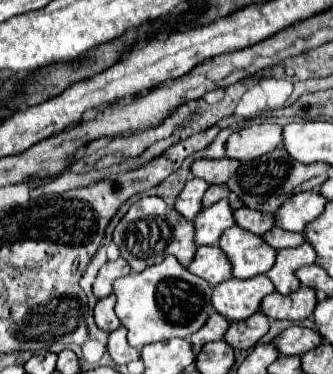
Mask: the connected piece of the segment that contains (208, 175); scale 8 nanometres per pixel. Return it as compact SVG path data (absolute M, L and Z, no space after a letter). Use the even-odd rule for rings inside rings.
M220 158L220 160L196 160L192 164L192 174L204 178L208 184L226 184L228 178L240 168L238 160Z

